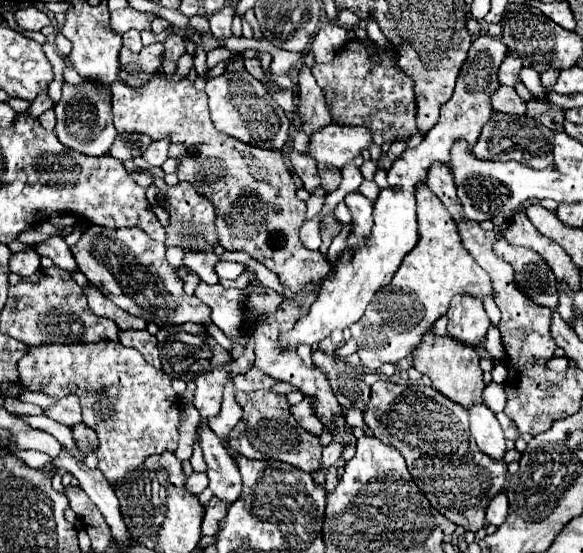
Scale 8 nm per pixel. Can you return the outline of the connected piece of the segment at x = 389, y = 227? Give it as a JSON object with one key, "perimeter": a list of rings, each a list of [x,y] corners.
{"perimeter":[[[480,35],[476,41],[472,41],[472,47],[468,51],[468,57],[462,65],[462,73],[456,81],[456,89],[450,101],[446,101],[440,109],[438,123],[424,135],[424,141],[414,147],[406,149],[390,167],[388,171],[388,189],[380,189],[378,199],[374,201],[374,227],[370,235],[370,243],[366,247],[344,251],[338,259],[338,267],[334,271],[332,279],[326,279],[316,301],[310,305],[308,313],[296,321],[296,325],[288,333],[280,333],[278,341],[282,349],[296,349],[298,345],[314,345],[322,339],[326,339],[334,329],[346,329],[352,323],[356,323],[368,303],[374,299],[376,291],[386,287],[394,273],[398,271],[402,257],[416,245],[418,241],[418,225],[416,225],[416,199],[414,199],[414,187],[418,183],[424,183],[426,169],[434,161],[448,163],[450,145],[462,137],[474,145],[478,135],[482,133],[482,127],[490,121],[494,109],[492,109],[492,93],[500,87],[498,81],[498,69],[502,61],[508,57],[508,47],[498,39],[490,35]]]}

